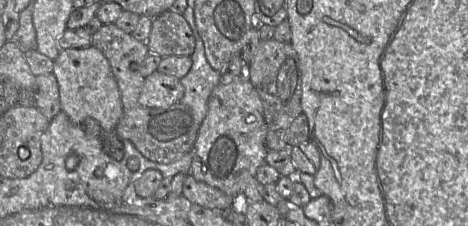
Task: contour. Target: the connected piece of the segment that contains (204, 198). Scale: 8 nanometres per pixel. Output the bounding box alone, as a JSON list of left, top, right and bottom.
[182,174,235,210]

